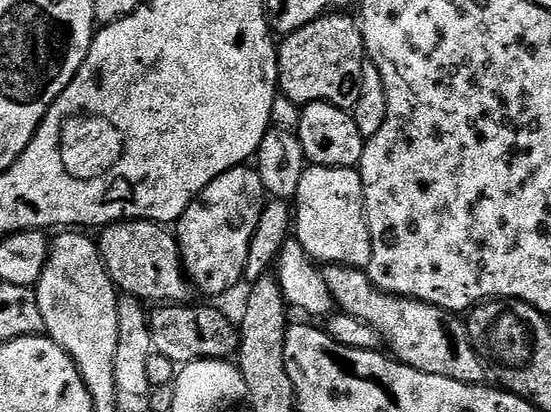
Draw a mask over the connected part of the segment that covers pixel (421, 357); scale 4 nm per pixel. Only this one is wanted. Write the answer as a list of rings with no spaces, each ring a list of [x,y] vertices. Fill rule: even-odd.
[[[328,265],[323,268],[323,273],[333,304],[343,314],[358,317],[373,327],[389,347],[387,350],[393,356],[396,354],[403,366],[463,383],[483,384],[487,380],[484,379],[488,375],[484,368],[485,360],[468,338],[465,324],[456,320],[459,318],[449,318],[441,307],[380,290],[369,279],[367,270],[358,267]],[[448,319],[452,320],[448,323]]]

